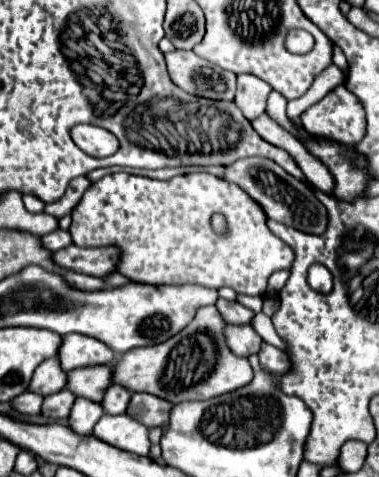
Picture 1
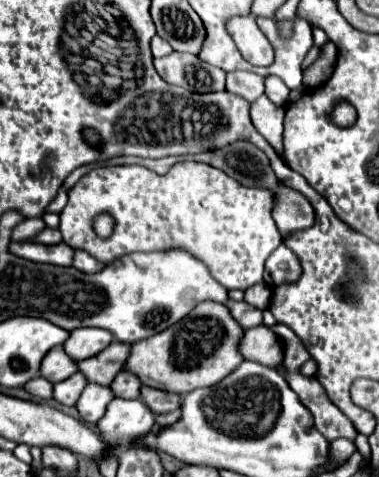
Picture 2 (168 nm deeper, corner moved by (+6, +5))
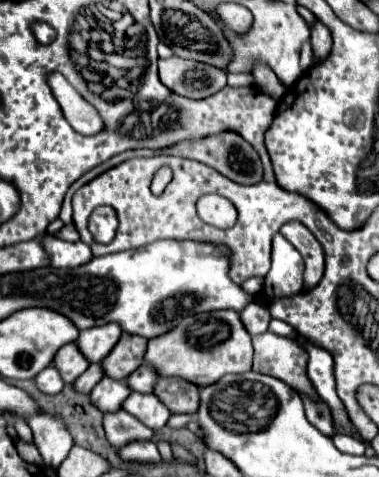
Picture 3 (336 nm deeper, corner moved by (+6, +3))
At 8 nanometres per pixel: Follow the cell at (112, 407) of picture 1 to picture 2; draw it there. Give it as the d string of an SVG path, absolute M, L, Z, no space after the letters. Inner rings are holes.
M120 371L114 377L110 389L118 399L136 399L140 395L140 379L130 371Z

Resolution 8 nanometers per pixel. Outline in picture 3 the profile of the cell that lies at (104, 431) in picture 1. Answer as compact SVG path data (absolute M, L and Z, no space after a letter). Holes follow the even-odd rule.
M132 393L122 409L126 409L130 415L134 415L136 419L140 419L144 425L148 425L150 429L160 429L168 423L170 419L170 409L154 395L154 393L148 393L148 395L142 395L142 393Z

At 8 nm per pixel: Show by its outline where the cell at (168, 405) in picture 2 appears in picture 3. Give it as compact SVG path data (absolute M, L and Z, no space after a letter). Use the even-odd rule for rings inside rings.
M160 377L154 393L172 413L196 413L200 407L200 387L180 377Z

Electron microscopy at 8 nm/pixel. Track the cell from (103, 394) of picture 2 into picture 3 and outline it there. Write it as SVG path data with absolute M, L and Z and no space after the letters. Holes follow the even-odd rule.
M104 377L90 393L92 403L102 411L102 413L114 413L122 407L122 403L128 399L132 389L128 389L126 381L118 381L112 377Z

